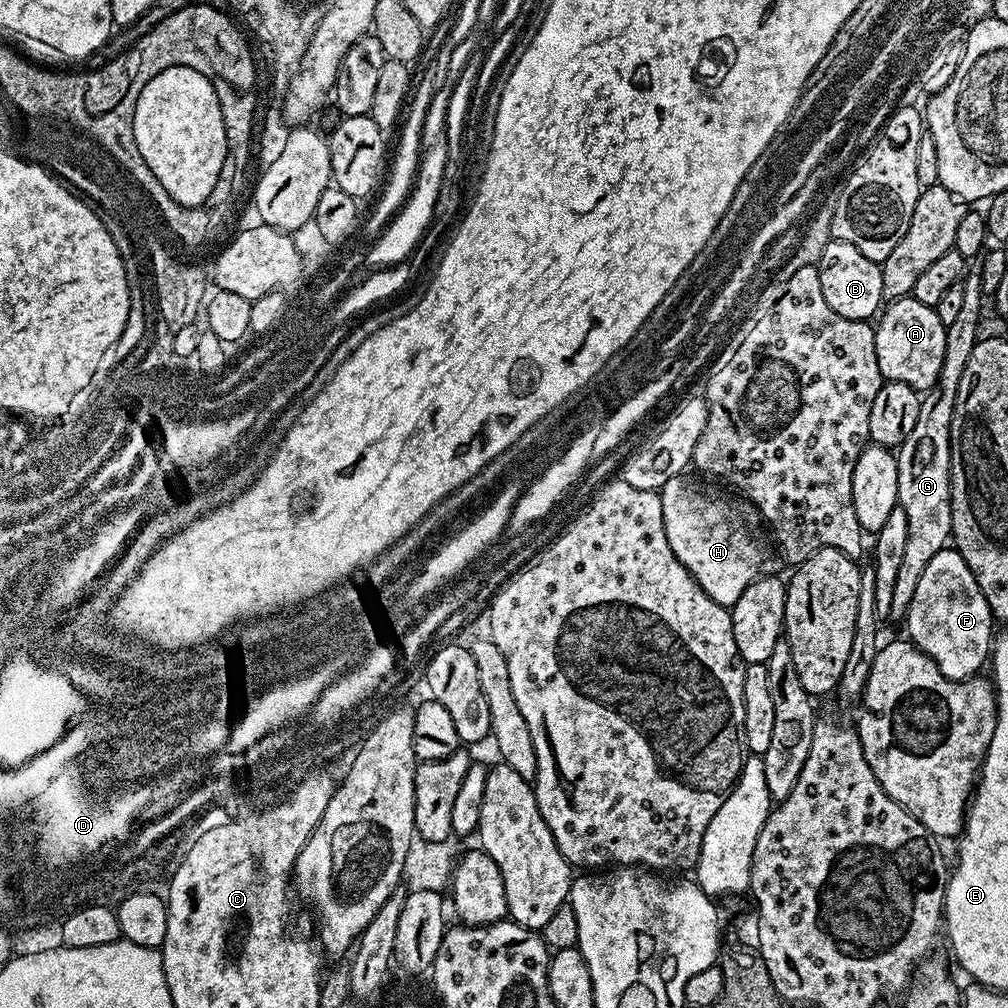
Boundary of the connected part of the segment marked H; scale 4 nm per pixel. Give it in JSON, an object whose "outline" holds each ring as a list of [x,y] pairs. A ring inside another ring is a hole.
{"outline":[[[681,474],[670,478],[666,486],[659,488],[660,501],[662,502],[662,522],[666,526],[666,542],[670,542],[670,550],[682,566],[696,580],[698,586],[714,602],[731,606],[742,598],[742,590],[750,586],[758,577],[773,571],[772,556],[768,553],[769,541],[760,537],[759,528],[762,528],[760,511],[749,500],[739,495],[727,496],[716,488],[711,488],[703,479],[691,480],[688,474]]]}

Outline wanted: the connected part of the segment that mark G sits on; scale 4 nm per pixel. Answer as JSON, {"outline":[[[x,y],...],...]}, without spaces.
{"outline":[[[978,266],[967,269],[962,281],[962,307],[958,318],[946,326],[946,358],[942,358],[942,370],[938,370],[938,382],[923,393],[918,422],[914,422],[914,430],[900,443],[896,452],[898,462],[898,507],[906,514],[906,547],[902,553],[902,566],[898,566],[898,578],[894,578],[894,598],[892,599],[891,619],[903,621],[908,615],[908,607],[914,598],[914,590],[918,590],[918,578],[922,578],[922,570],[930,563],[930,558],[942,549],[949,547],[952,538],[952,455],[950,454],[950,418],[954,418],[954,402],[958,398],[958,382],[962,382],[962,370],[966,370],[966,362],[970,358],[970,350],[974,350],[977,340],[981,339],[980,311],[984,308],[986,297],[982,290],[982,270]]]}

